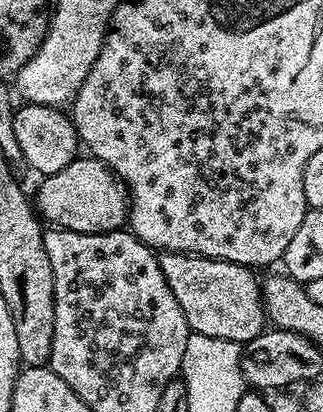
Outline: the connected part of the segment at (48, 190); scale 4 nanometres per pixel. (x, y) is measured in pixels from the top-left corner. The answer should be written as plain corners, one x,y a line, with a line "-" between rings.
76,158
64,170
51,176
41,177
42,185
36,196
36,211
47,225
67,228
73,232
117,232
128,220
128,189
117,174
101,160

